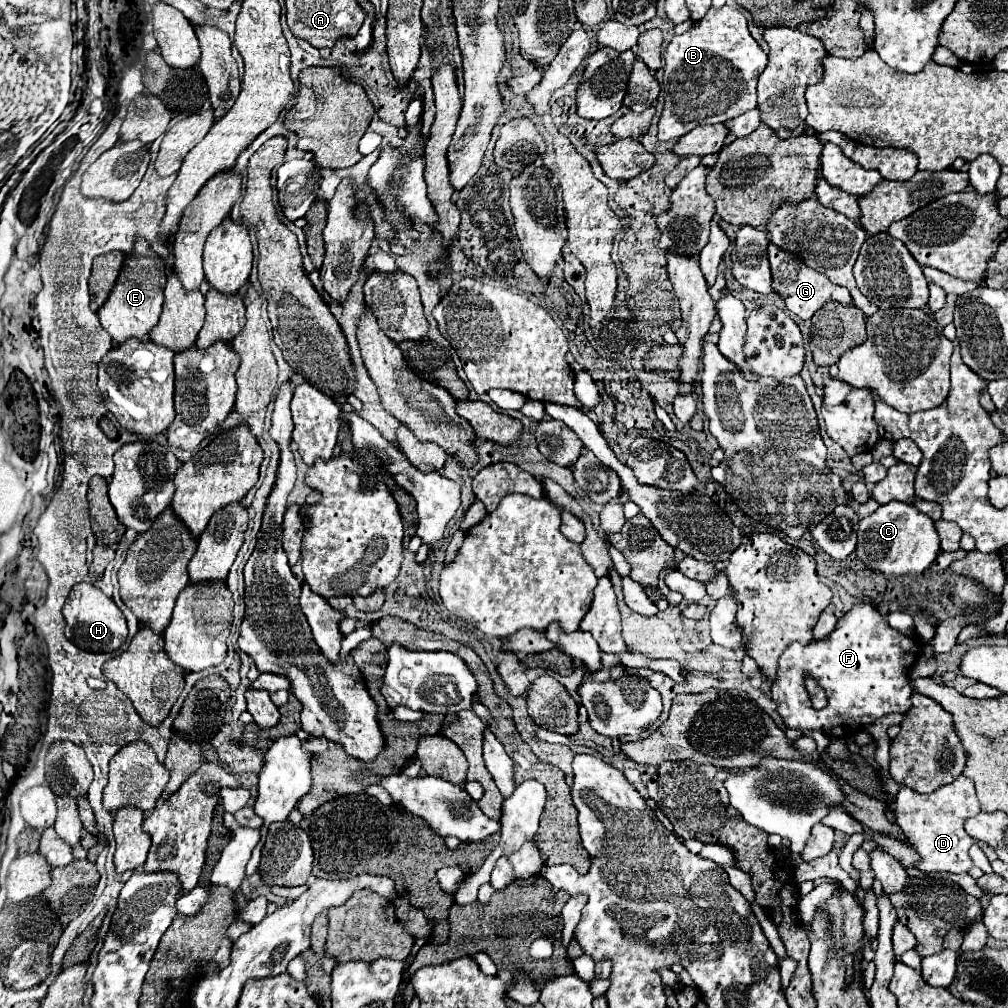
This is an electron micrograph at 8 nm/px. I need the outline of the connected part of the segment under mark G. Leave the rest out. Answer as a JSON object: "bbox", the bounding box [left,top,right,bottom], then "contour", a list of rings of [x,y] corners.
{"bbox":[767,243,851,321],"contour":[[[773,243],[769,245],[767,253],[769,253],[769,263],[771,263],[773,289],[775,289],[775,293],[779,293],[783,297],[785,307],[793,315],[797,315],[799,319],[803,319],[803,321],[811,319],[827,301],[837,301],[841,305],[851,305],[851,295],[847,293],[847,289],[833,285],[831,281],[827,281],[827,277],[823,277],[817,271],[809,269],[807,265],[803,265],[803,261],[799,261],[799,257],[793,257],[793,253],[781,251]]]}

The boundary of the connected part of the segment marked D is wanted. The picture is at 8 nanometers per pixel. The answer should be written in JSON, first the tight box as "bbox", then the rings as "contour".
{"bbox":[893,775,981,873],"contour":[[[961,775],[951,785],[943,785],[929,795],[921,795],[909,787],[901,787],[893,805],[895,805],[897,825],[901,827],[907,843],[919,855],[915,869],[923,873],[941,873],[941,871],[965,873],[967,869],[971,869],[971,859],[967,851],[975,841],[967,835],[963,823],[969,817],[975,817],[981,811],[981,807],[975,795],[975,785],[967,777]]]}

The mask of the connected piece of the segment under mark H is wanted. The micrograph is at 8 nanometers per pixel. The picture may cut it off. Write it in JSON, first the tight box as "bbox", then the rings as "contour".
{"bbox":[63,583,127,653],"contour":[[[79,583],[75,585],[75,589],[71,589],[67,603],[63,607],[63,615],[67,621],[67,629],[65,629],[67,639],[85,651],[109,653],[119,649],[127,639],[127,621],[121,609],[115,605],[113,599],[109,599],[101,589],[97,589],[91,583]]]}

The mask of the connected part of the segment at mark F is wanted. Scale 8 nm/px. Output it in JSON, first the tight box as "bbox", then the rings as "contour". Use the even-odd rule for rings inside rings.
{"bbox":[771,601,925,739],"contour":[[[861,601],[837,621],[837,629],[829,637],[809,645],[787,645],[779,657],[777,679],[771,685],[777,713],[791,729],[819,729],[835,739],[855,735],[885,713],[907,713],[913,695],[909,671],[923,645],[925,643],[917,635],[905,635],[889,627],[877,607]],[[805,675],[813,675],[813,679],[825,689],[829,699],[825,709],[815,711],[811,707],[803,685]]]}

